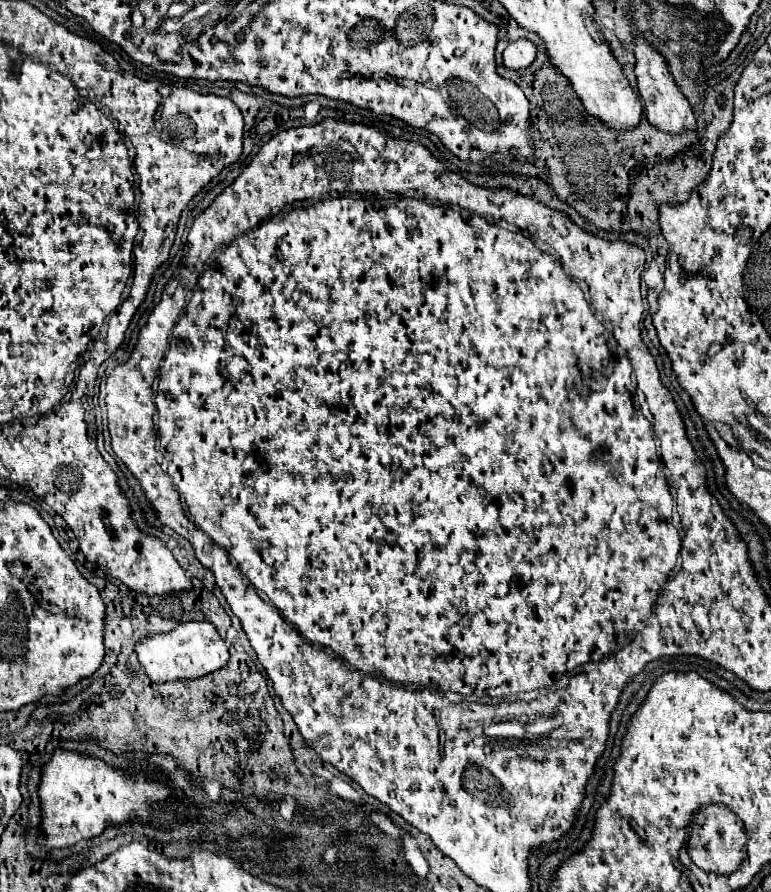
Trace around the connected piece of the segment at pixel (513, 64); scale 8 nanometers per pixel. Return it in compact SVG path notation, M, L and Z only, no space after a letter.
M518 39L504 51L504 65L508 69L524 69L536 59L536 45L530 39Z

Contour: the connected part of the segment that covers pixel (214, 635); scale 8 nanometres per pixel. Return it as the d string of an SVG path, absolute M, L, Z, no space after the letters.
M188 621L178 625L170 633L146 635L134 647L134 653L140 665L146 669L146 675L154 683L178 681L178 679L196 679L204 677L228 663L228 647L218 635L216 627L208 621Z

